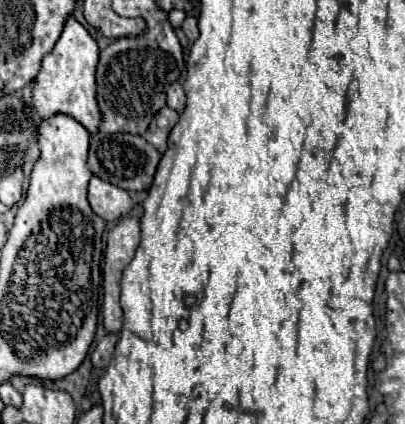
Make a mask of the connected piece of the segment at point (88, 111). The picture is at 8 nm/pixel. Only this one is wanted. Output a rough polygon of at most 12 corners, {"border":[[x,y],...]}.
{"border":[[70,17],[42,59],[32,105],[90,135],[102,125],[96,41]]}

